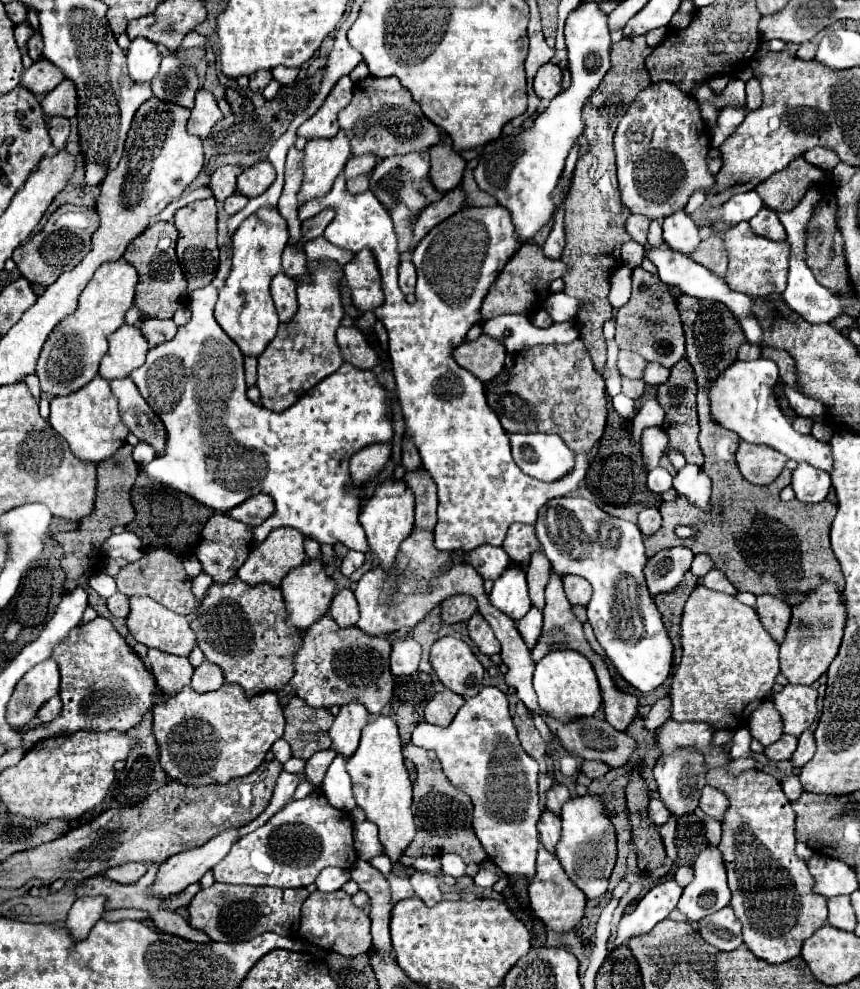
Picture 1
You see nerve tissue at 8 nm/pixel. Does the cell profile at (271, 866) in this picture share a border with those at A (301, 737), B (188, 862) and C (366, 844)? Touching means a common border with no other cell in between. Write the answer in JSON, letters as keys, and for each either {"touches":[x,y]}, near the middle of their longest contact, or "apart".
{"A":{"touches":[316,752]},"B":{"touches":[226,854]},"C":{"touches":[354,844]}}

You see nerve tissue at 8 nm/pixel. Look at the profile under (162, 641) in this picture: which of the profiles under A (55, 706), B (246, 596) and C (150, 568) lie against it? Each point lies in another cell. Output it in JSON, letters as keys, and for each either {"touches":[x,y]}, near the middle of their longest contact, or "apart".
{"A":"apart","B":{"touches":[193,631]},"C":{"touches":[161,604]}}

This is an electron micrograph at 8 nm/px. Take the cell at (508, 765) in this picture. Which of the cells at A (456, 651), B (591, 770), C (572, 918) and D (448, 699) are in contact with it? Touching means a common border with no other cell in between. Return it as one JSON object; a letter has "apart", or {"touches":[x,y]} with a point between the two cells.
{"A":{"touches":[474,694]},"B":"apart","C":{"touches":[536,862]},"D":{"touches":[451,719]}}

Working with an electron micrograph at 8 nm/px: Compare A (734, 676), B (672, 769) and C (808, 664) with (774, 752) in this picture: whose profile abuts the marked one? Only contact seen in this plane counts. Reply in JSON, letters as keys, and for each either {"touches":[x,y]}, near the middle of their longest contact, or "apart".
{"A":"apart","B":"apart","C":"apart"}

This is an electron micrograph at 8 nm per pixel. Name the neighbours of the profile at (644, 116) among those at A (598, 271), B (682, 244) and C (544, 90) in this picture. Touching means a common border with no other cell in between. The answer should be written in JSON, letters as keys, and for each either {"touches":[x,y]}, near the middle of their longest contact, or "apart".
{"A":{"touches":[614,150]},"B":{"touches":[673,212]},"C":"apart"}

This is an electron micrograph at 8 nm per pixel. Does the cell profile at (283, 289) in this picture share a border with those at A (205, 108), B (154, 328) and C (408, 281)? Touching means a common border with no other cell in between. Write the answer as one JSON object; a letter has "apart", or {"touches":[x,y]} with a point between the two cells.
{"A":"apart","B":"apart","C":"apart"}

